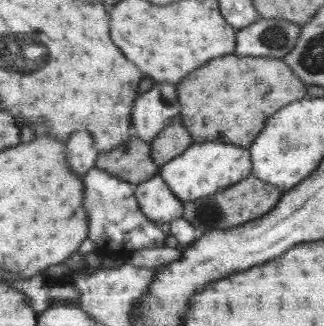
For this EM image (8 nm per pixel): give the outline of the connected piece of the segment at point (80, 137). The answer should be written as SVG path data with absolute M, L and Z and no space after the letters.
M75 132L67 142L67 162L79 174L85 174L87 170L95 167L100 154L89 132Z

